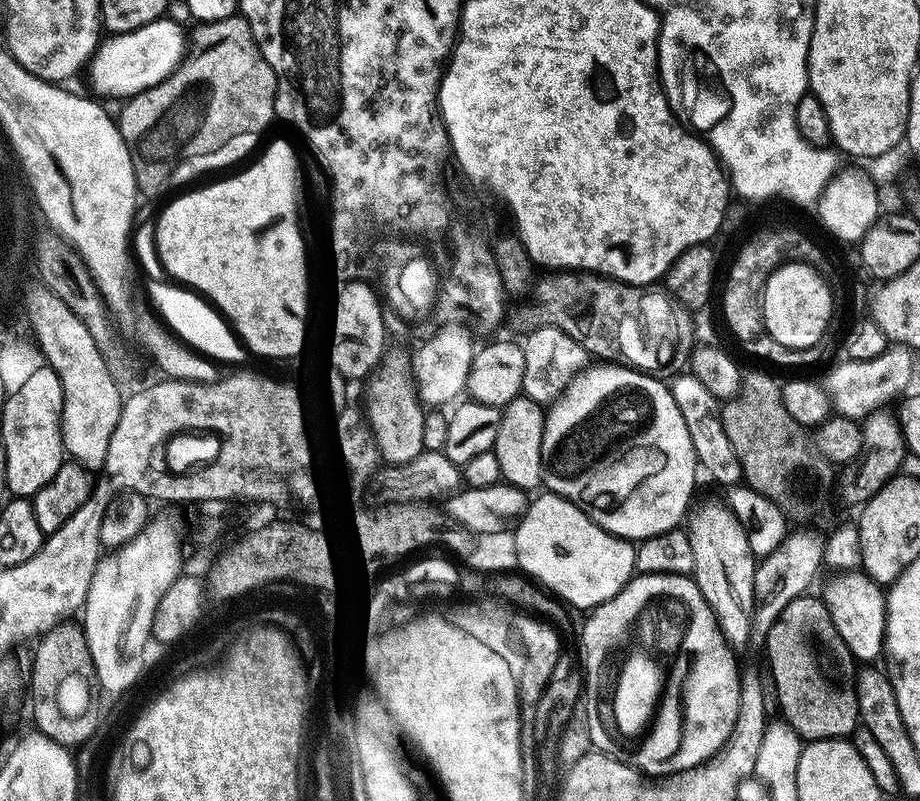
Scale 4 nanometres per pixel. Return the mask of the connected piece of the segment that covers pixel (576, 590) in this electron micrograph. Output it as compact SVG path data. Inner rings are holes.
M551 490L544 491L539 493L541 496L537 500L535 497L529 503L528 509L515 525L519 571L535 578L565 605L573 604L585 610L597 608L622 591L636 572L633 541L611 536L605 528L598 527L579 504Z

